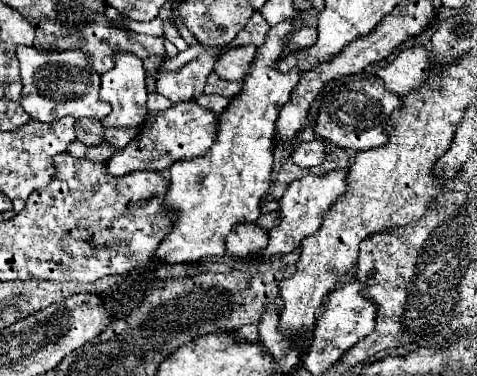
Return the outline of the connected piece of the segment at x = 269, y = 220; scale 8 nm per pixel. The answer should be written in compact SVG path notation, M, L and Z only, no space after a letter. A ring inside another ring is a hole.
M275 210L275 212L267 212L267 214L261 214L261 218L257 220L257 226L259 226L261 230L269 232L271 228L275 228L275 226L279 224L279 220L281 220L281 212L279 212L279 210Z

